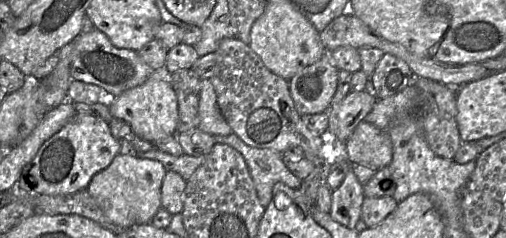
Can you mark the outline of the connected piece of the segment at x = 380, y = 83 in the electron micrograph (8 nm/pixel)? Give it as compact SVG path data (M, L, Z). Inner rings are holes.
M389 53L383 54L376 69L368 80L368 90L378 99L384 99L402 92L414 83L415 75L401 59Z

